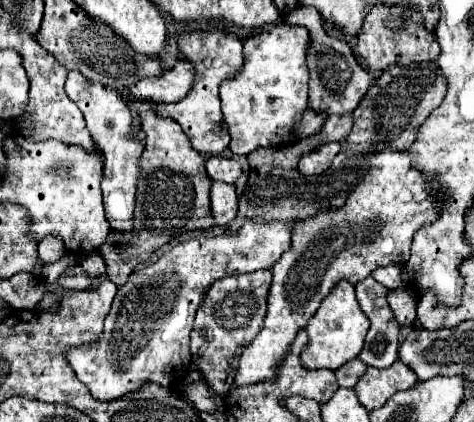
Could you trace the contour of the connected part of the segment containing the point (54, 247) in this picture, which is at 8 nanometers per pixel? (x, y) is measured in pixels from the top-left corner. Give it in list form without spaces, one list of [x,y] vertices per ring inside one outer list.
[[[47,235],[47,237],[43,237],[43,239],[39,241],[39,259],[41,259],[45,265],[59,261],[65,253],[67,253],[65,243],[63,243],[63,239],[57,237],[57,235]]]

